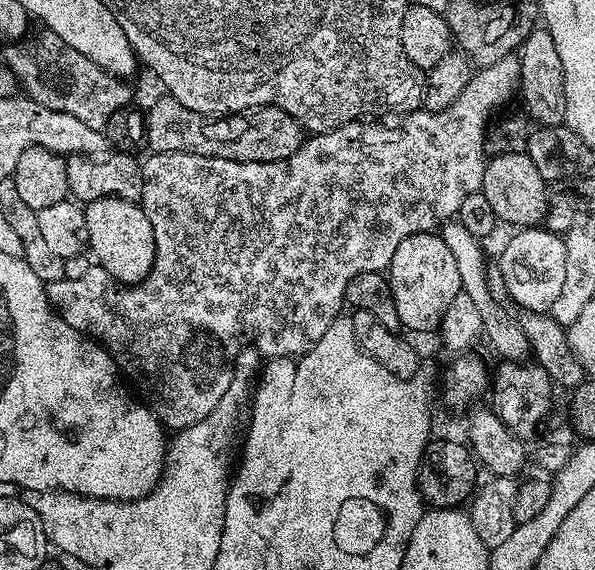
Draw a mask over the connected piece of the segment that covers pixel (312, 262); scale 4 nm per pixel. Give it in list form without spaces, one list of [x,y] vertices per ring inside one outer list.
[[[510,56],[490,66],[480,67],[467,88],[463,88],[463,92],[459,92],[459,96],[447,108],[422,108],[406,113],[402,117],[405,119],[394,126],[384,126],[381,120],[348,122],[334,130],[325,130],[322,134],[306,137],[301,147],[282,162],[236,162],[233,158],[214,158],[208,153],[150,153],[149,159],[146,157],[143,162],[143,192],[139,199],[140,208],[147,220],[151,220],[151,228],[155,232],[155,260],[149,275],[142,282],[118,284],[102,266],[93,264],[84,276],[79,276],[76,280],[64,277],[48,283],[45,294],[49,298],[49,304],[57,317],[71,324],[71,328],[104,346],[113,357],[118,371],[141,389],[140,397],[162,426],[176,432],[185,430],[191,424],[199,424],[215,408],[215,404],[223,400],[223,392],[227,392],[227,384],[231,384],[233,379],[231,360],[236,359],[239,351],[246,349],[245,338],[253,338],[252,345],[269,360],[306,354],[342,313],[345,289],[352,278],[363,272],[384,271],[391,264],[391,256],[395,256],[395,248],[399,248],[399,244],[407,236],[436,231],[442,223],[457,215],[459,204],[463,204],[467,196],[480,191],[487,161],[485,140],[494,117],[492,114],[515,98],[520,85],[520,57]]]

